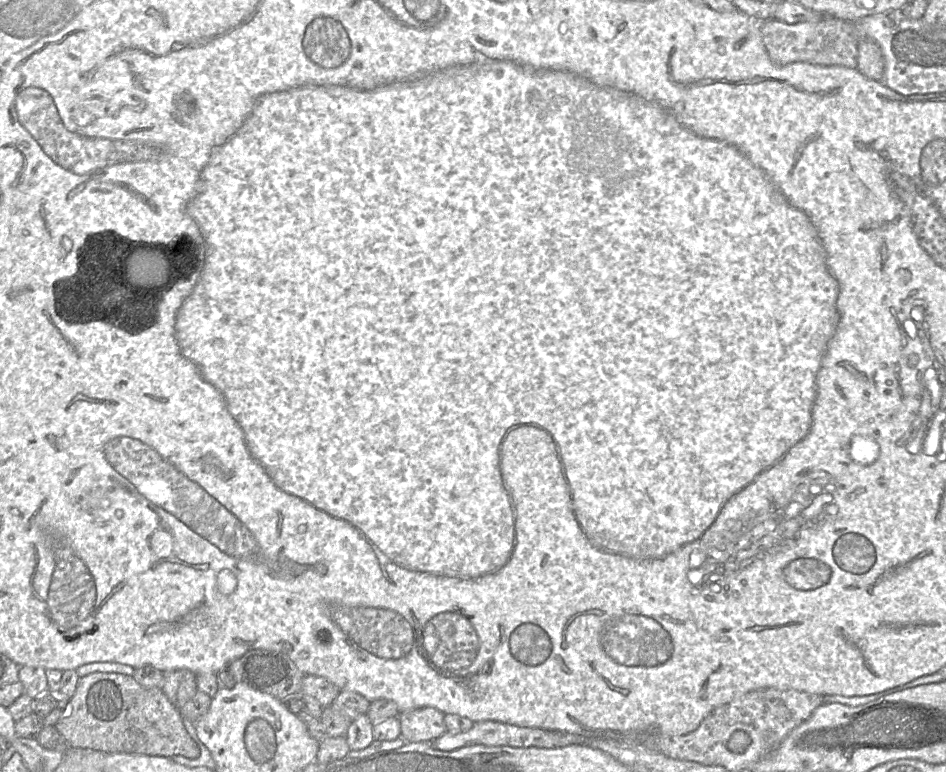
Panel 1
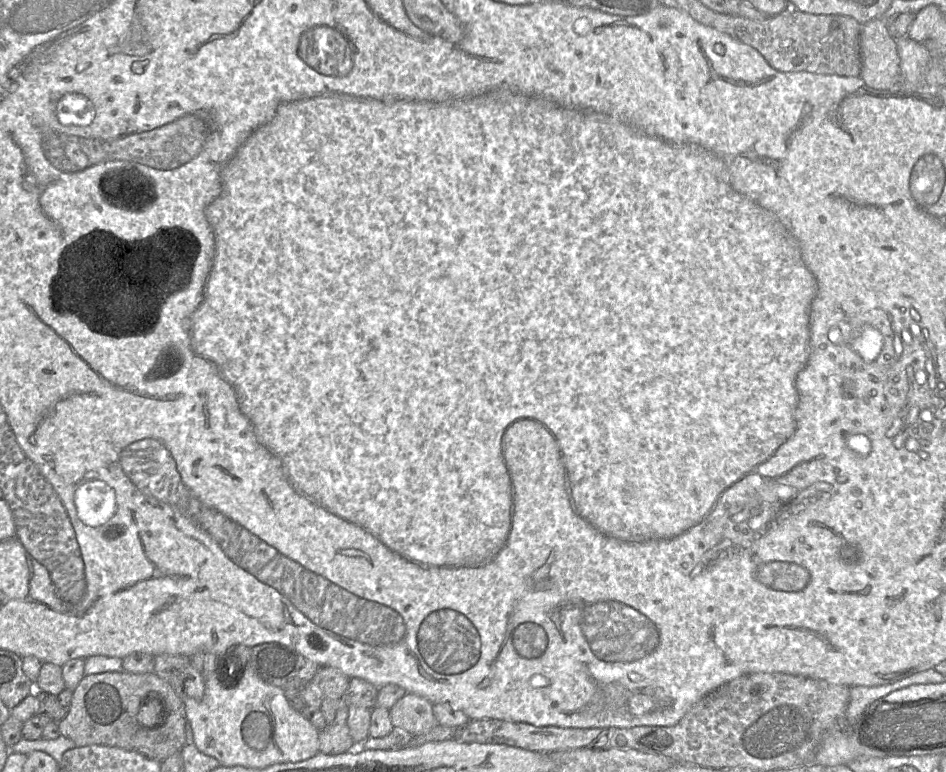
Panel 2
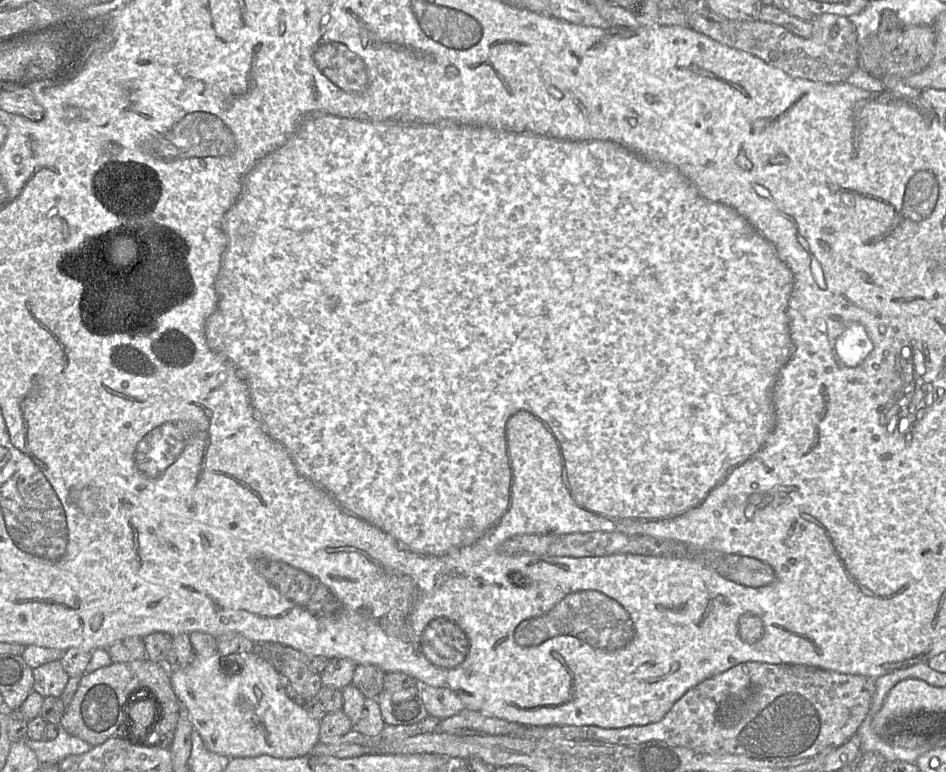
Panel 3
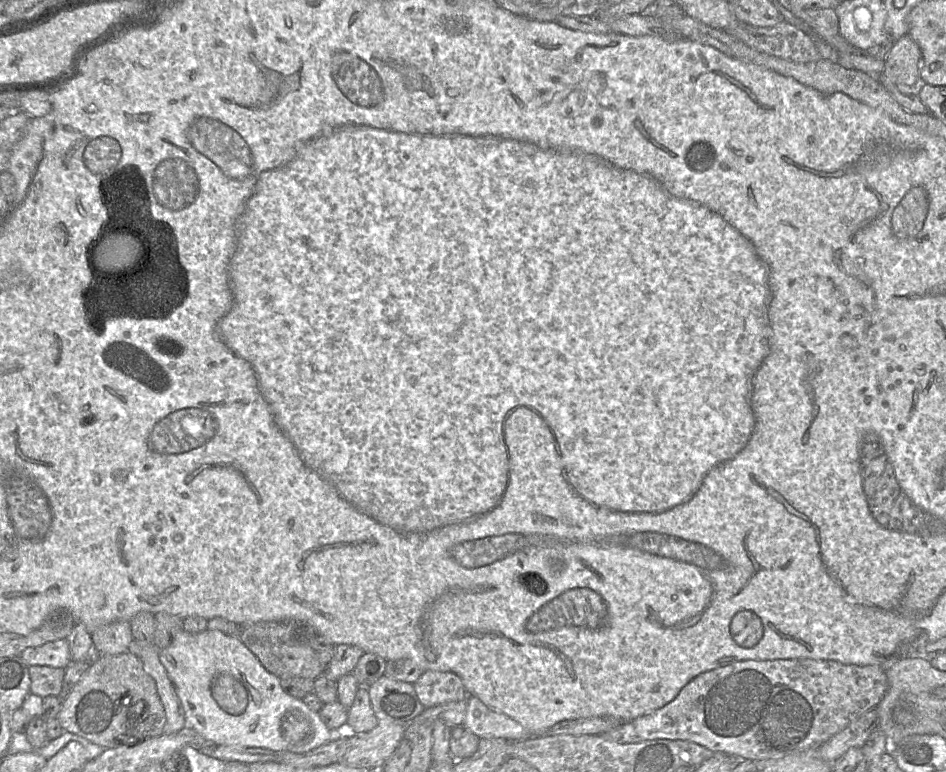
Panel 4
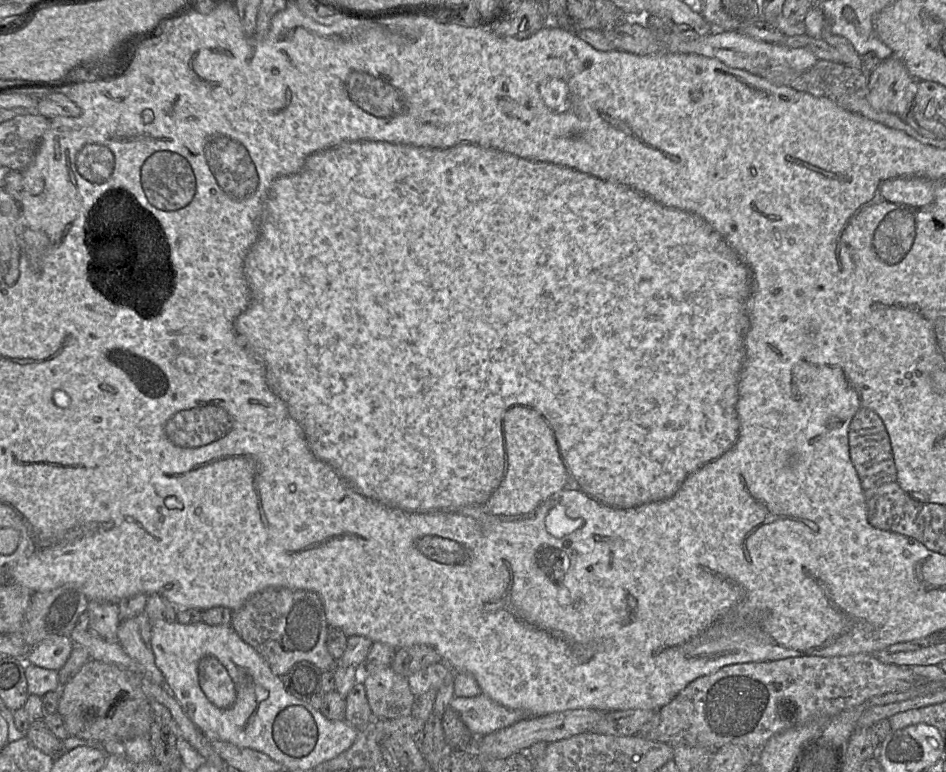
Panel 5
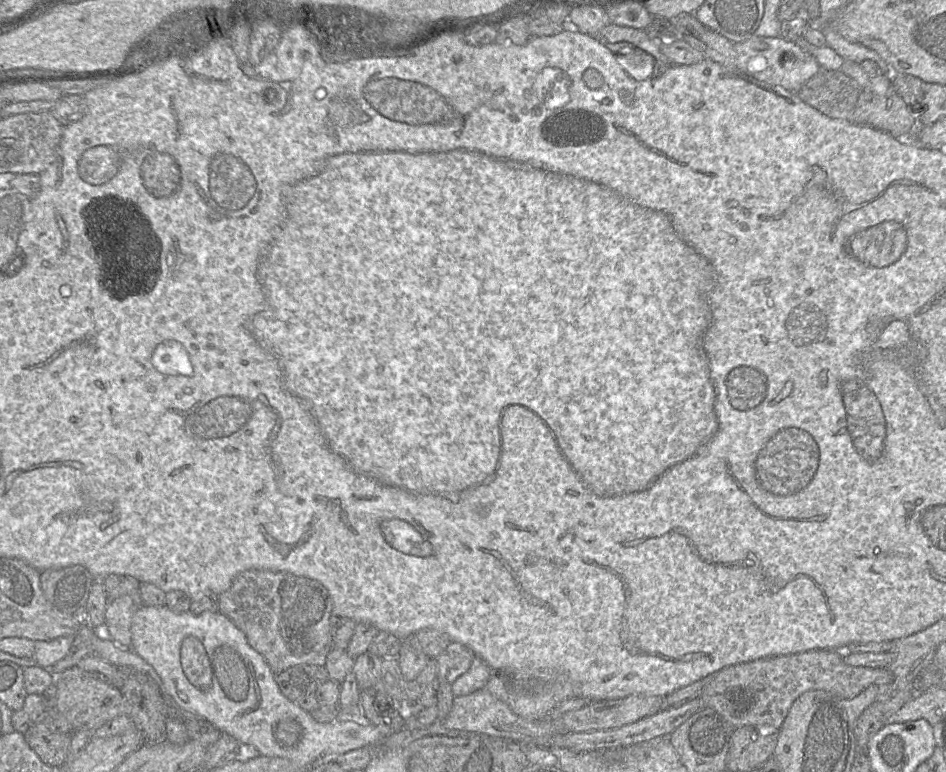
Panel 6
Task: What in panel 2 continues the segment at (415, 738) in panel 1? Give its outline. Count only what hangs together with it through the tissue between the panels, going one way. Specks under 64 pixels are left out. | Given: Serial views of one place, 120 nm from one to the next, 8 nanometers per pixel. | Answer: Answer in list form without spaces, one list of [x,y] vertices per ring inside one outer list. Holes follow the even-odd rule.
[[[406,693],[390,708],[389,714],[394,727],[403,728],[414,736],[428,732],[438,724],[433,704],[413,693]]]

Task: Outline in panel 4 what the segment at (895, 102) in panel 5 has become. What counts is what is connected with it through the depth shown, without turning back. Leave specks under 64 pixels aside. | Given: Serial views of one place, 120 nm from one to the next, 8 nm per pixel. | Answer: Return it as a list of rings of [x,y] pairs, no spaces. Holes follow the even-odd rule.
[[[908,34],[902,36],[884,59],[882,74],[898,85],[912,87],[919,78],[922,53]]]

